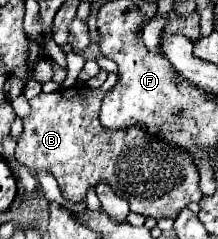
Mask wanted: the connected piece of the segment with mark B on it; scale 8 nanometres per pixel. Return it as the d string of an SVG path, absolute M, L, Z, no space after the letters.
M108 73L106 85L98 89L74 85L34 97L16 145L16 163L34 173L42 169L52 173L68 203L80 203L90 189L96 189L96 183L108 183L116 195L130 203L132 213L176 219L188 203L202 199L196 163L188 151L150 135L144 127L112 131L100 125L100 105L112 79L116 73Z

